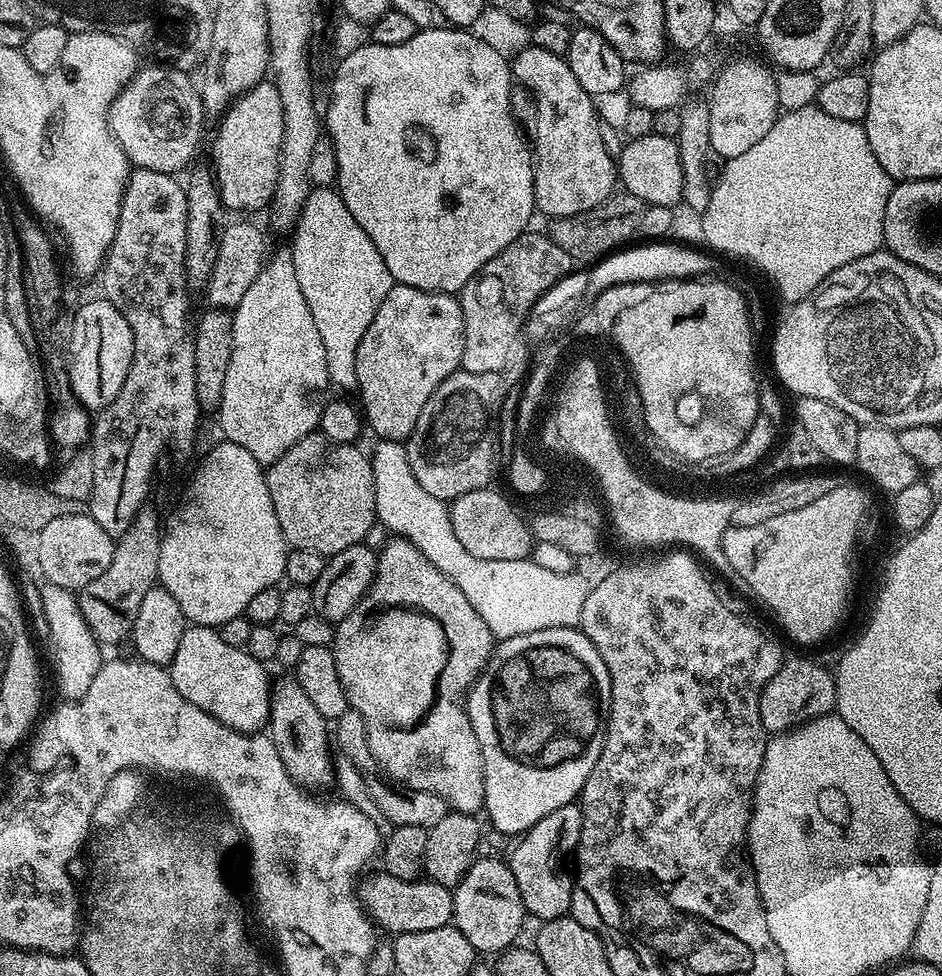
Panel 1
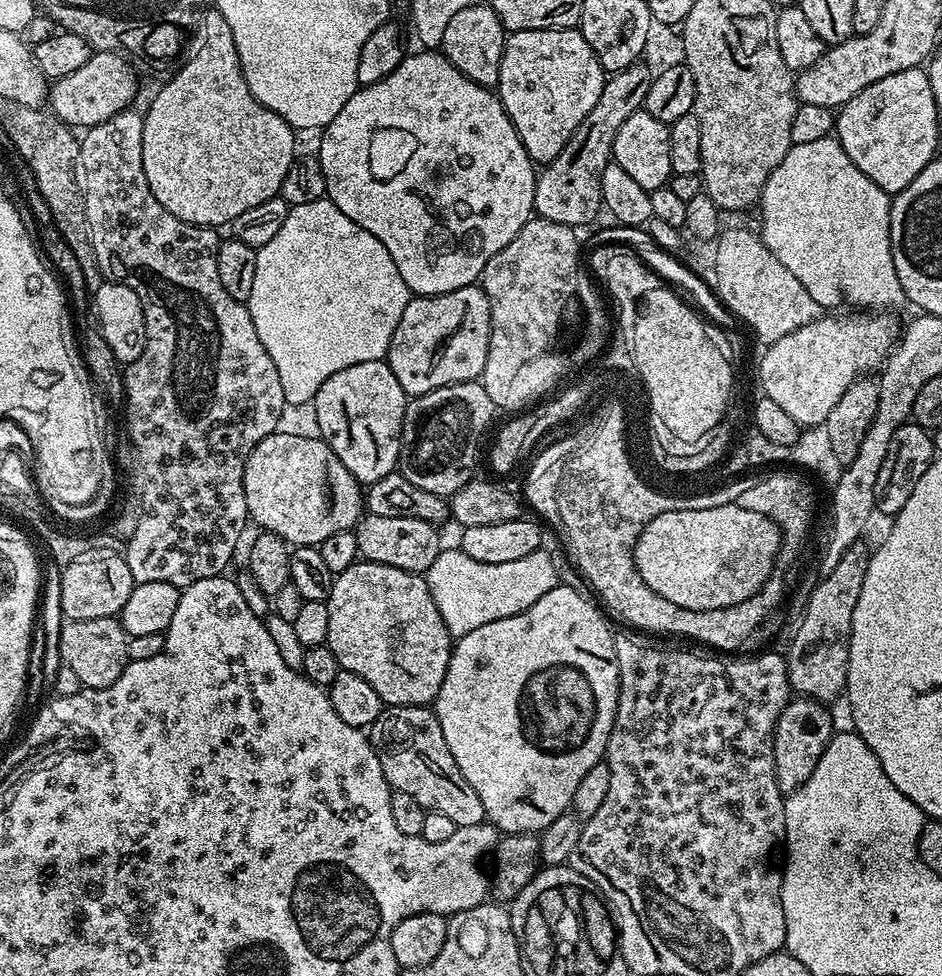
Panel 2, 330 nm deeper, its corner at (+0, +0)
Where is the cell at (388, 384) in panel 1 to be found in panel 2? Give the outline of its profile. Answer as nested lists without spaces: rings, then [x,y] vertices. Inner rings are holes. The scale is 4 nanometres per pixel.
[[[471,284],[437,296],[413,295],[406,310],[402,310],[402,318],[398,318],[398,326],[394,330],[394,338],[390,338],[386,359],[390,370],[394,370],[394,378],[398,378],[402,390],[410,398],[415,398],[442,386],[461,384],[467,380],[479,381],[484,374],[489,346],[490,302],[483,288]]]

